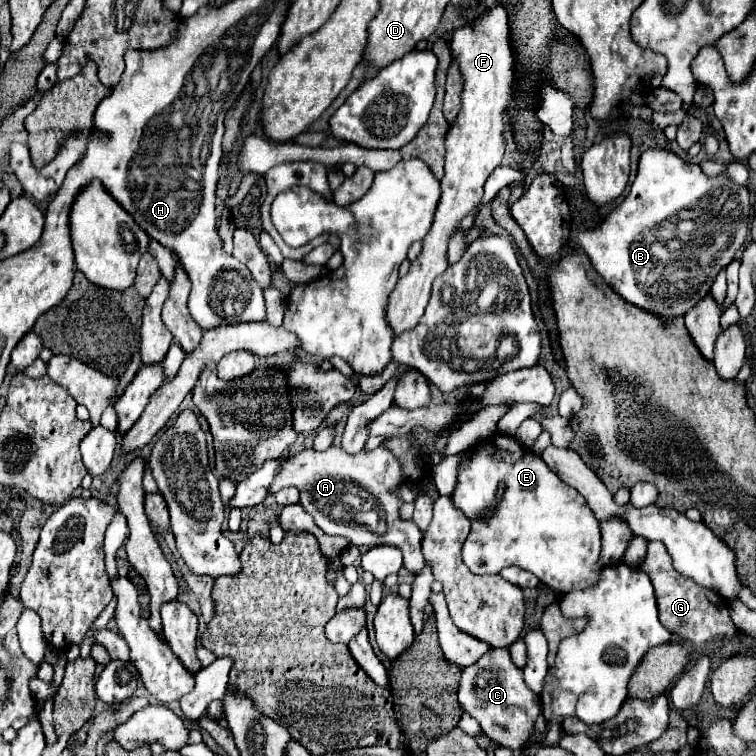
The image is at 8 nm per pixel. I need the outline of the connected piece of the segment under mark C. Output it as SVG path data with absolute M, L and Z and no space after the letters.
M488 649L474 665L462 669L458 685L458 701L482 727L482 733L494 743L520 753L524 741L534 731L534 721L540 715L540 697L524 683L522 671L510 659L508 649Z

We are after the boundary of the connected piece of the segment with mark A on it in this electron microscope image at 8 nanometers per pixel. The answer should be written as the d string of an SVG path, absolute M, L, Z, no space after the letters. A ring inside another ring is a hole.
M332 445L328 447L326 451L318 453L314 449L304 449L304 451L298 451L296 455L292 455L292 461L288 461L288 465L284 465L284 469L280 469L280 473L276 473L276 477L272 479L272 485L268 487L268 493L276 493L278 489L282 487L296 487L300 491L300 503L304 507L306 513L310 513L316 521L316 525L328 533L328 535L340 535L340 537L346 537L350 539L352 545L396 545L402 549L404 553L404 567L410 575L416 575L420 573L420 569L424 567L424 557L420 553L420 541L422 541L422 531L418 529L418 525L410 519L410 521L404 521L400 517L400 507L402 507L402 499L396 495L396 491L400 489L402 485L402 469L400 469L400 461L392 455L392 451L388 447L376 447L374 451L360 451L356 455L350 455L346 453L340 445ZM354 489L364 489L368 491L370 495L374 495L376 503L378 503L378 509L380 509L380 519L378 521L364 521L362 517L356 517L354 515L354 509L352 513L348 513L350 509L350 495L356 495Z

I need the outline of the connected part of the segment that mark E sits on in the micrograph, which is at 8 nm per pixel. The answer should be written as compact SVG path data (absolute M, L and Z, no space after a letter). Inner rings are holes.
M494 433L492 437L478 443L462 457L458 469L458 481L452 493L452 505L456 505L456 509L460 509L462 513L466 513L466 517L473 519L470 535L466 537L462 547L462 559L466 567L476 575L500 573L504 567L516 565L520 569L534 573L542 583L546 583L558 593L586 589L588 585L596 583L602 569L598 565L600 539L602 539L598 521L592 509L588 507L588 503L584 501L584 497L576 489L572 489L556 473L552 473L540 457L536 457L534 453L532 457L526 457L526 453L528 451L514 437L504 433ZM500 481L506 483L506 491L504 491L502 507L498 507L496 511L496 517L488 520L474 519L480 511L484 511L494 501Z

